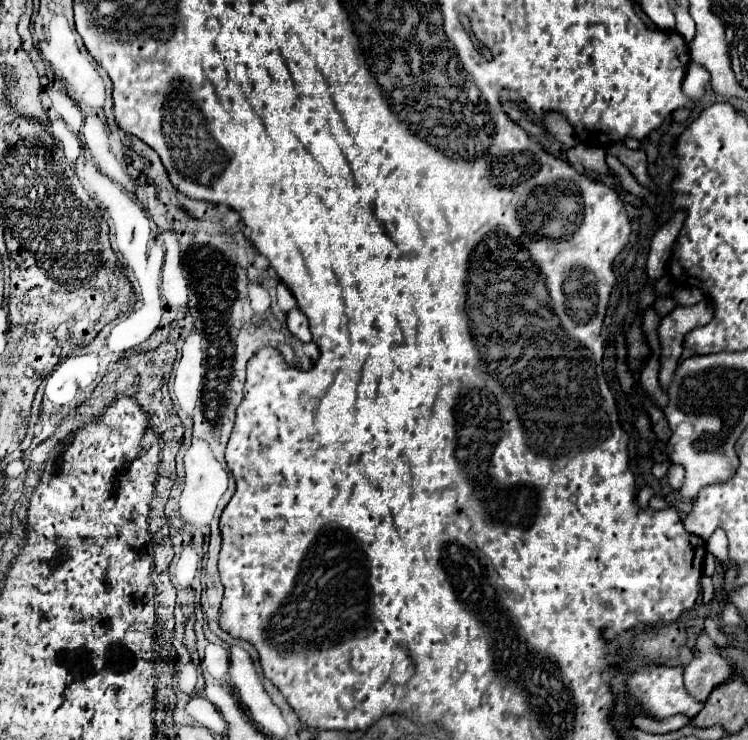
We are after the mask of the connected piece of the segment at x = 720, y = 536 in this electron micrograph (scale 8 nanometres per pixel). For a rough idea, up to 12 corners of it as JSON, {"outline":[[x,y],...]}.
{"outline":[[717,528],[706,549],[724,564],[731,564],[725,531]]}

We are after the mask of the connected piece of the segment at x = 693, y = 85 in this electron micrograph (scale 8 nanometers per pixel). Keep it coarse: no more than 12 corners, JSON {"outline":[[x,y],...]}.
{"outline":[[689,64],[683,92],[689,98],[703,98],[709,72]]}

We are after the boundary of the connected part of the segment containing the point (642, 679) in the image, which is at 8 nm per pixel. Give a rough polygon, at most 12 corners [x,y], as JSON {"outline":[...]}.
{"outline":[[641,668],[631,696],[665,720],[703,706],[683,686],[683,668]]}

